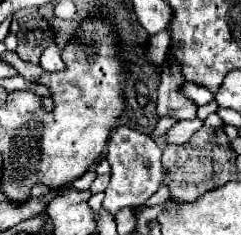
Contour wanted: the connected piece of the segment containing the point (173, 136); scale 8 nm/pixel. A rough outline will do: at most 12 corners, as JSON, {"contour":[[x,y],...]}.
{"contour":[[182,120],[166,132],[166,144],[184,144],[202,120]]}

